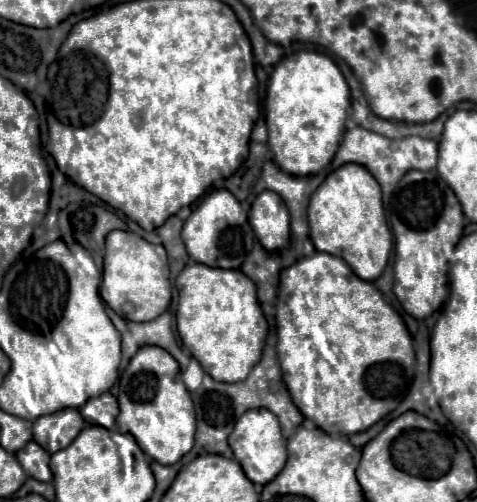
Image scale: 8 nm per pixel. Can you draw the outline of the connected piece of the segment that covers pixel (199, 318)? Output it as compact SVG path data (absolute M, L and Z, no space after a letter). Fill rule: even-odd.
M190 262L176 278L179 291L176 326L182 344L218 382L240 382L260 362L268 332L254 282L240 270L220 270Z

